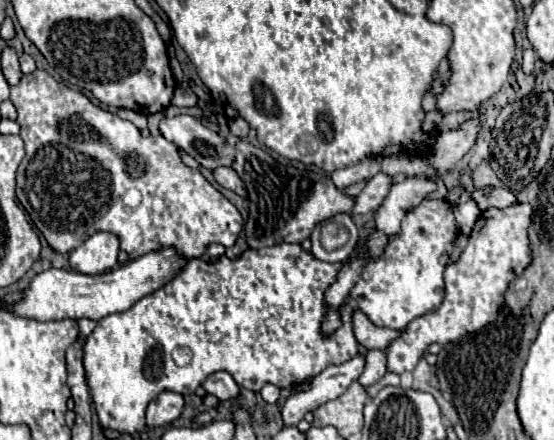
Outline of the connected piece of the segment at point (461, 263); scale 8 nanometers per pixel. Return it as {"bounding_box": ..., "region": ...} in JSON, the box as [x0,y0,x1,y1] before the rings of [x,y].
{"bounding_box":[387,203,533,373],"region":[[[515,203],[505,209],[487,209],[477,219],[473,233],[469,237],[469,245],[461,253],[457,263],[451,263],[445,269],[445,299],[443,303],[427,313],[411,321],[403,335],[395,339],[387,349],[387,369],[393,373],[413,371],[423,351],[431,343],[453,343],[461,337],[475,333],[497,319],[503,303],[507,285],[523,273],[533,257],[529,243],[529,225],[533,219],[533,207],[529,203]]]}

